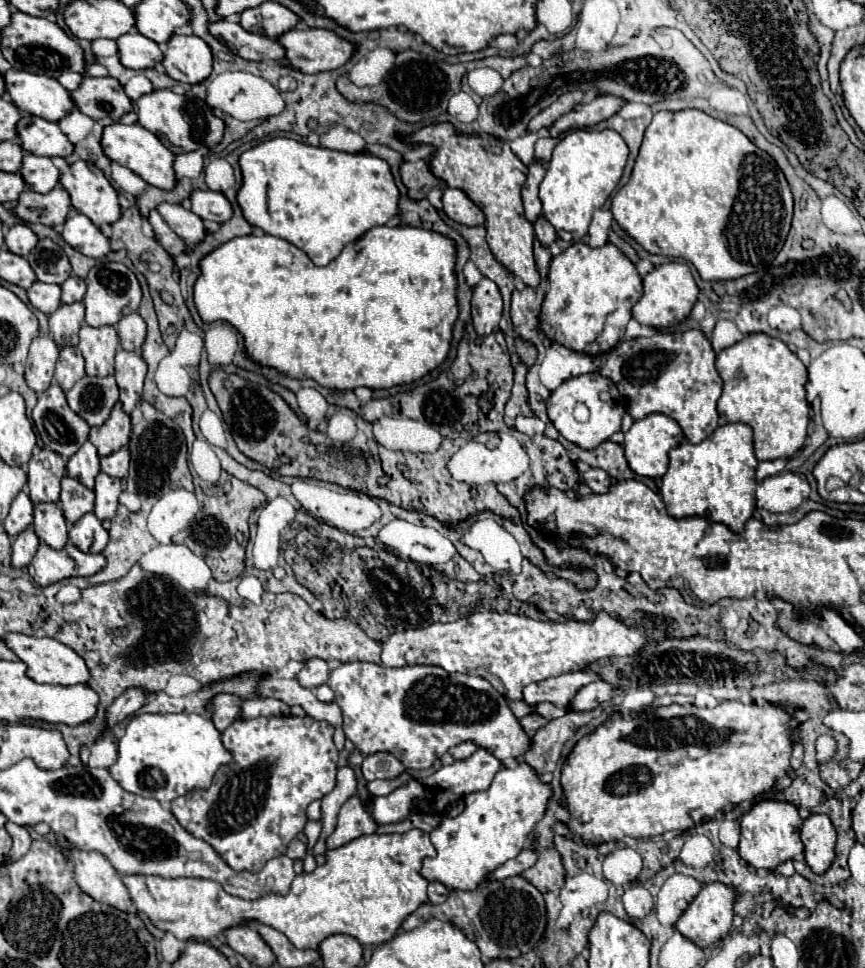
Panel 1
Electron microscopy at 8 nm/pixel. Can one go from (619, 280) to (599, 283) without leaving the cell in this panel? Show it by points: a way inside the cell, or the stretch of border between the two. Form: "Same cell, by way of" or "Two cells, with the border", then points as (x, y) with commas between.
Same cell, by way of (609, 283)

